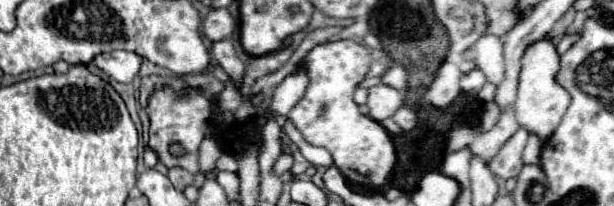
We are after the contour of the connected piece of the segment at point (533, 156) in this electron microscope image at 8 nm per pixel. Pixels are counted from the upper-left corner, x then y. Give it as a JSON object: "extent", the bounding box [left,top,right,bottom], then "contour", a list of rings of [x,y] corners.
{"extent":[524,135,542,165],"contour":[[[530,135],[528,137],[528,145],[524,149],[524,165],[538,165],[540,163],[540,151],[542,151],[542,143],[536,135]]]}

